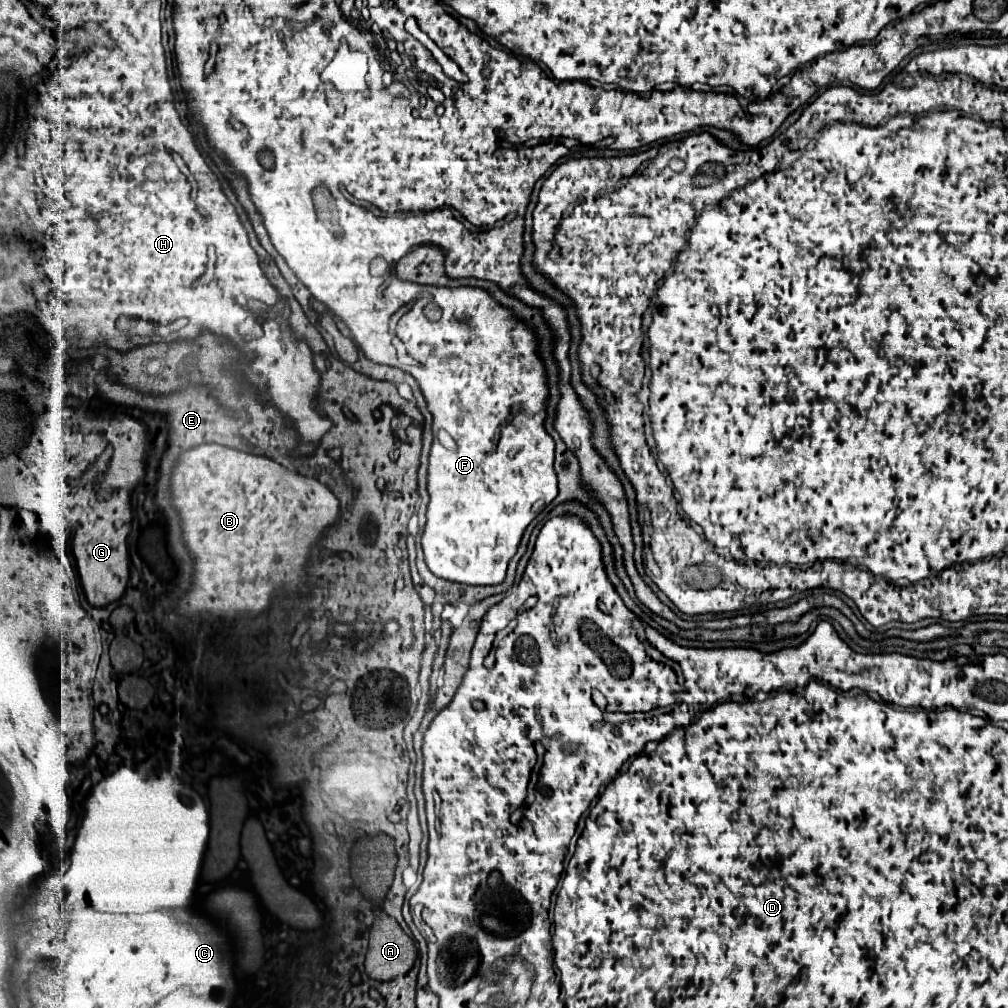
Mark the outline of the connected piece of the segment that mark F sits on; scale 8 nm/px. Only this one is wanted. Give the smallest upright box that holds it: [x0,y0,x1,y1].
[394,287,558,585]

